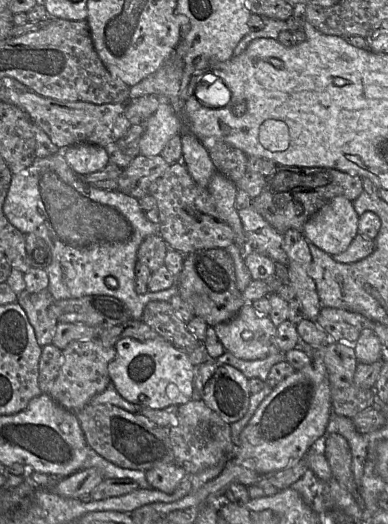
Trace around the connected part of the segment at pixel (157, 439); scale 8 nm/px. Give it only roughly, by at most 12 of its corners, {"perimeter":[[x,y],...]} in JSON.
{"perimeter":[[111,404],[74,411],[88,446],[147,471],[175,464],[169,428]]}

